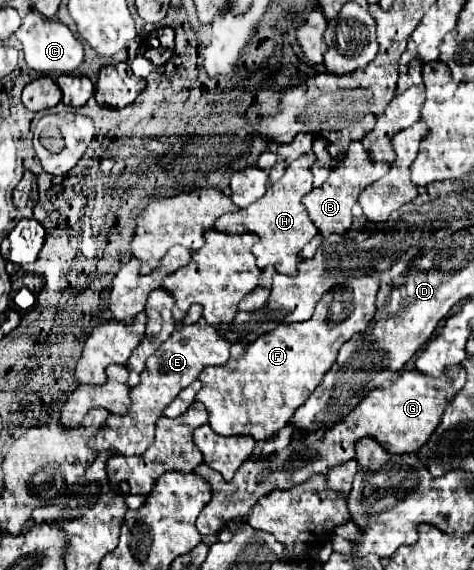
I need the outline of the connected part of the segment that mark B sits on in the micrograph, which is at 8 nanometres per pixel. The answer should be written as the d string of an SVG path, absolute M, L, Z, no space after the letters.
M351 148L351 152L347 154L347 160L343 166L335 168L327 182L319 188L313 188L305 198L303 198L303 206L307 208L307 214L309 218L313 220L313 224L319 228L321 234L345 234L351 230L351 220L353 220L353 214L351 214L351 208L353 204L357 202L359 198L359 192L363 192L363 188L367 188L369 184L373 184L375 180L379 180L387 170L389 166L383 164L383 162L371 162L366 156L355 156L353 152L355 148Z

